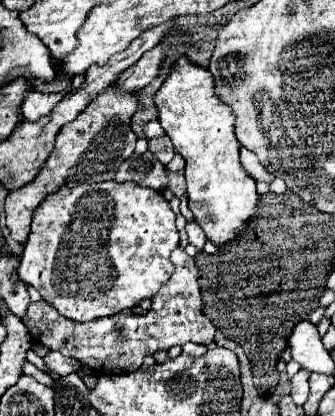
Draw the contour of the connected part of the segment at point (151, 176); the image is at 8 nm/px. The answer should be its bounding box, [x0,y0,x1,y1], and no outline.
[114,155,168,191]

